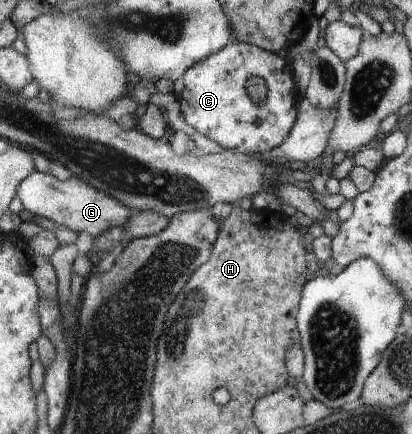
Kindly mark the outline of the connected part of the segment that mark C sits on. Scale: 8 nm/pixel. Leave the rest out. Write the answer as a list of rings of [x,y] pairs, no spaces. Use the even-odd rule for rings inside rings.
[[[235,40],[187,69],[182,75],[185,89],[181,94],[176,95],[176,98],[179,101],[183,119],[186,119],[187,123],[199,133],[203,133],[207,139],[217,141],[225,150],[244,154],[269,153],[285,141],[296,122],[298,101],[301,96],[296,91],[293,76],[292,64],[286,58],[263,51],[258,45]],[[253,76],[263,78],[267,86],[267,99],[259,104],[247,95],[245,89],[247,80]]]

